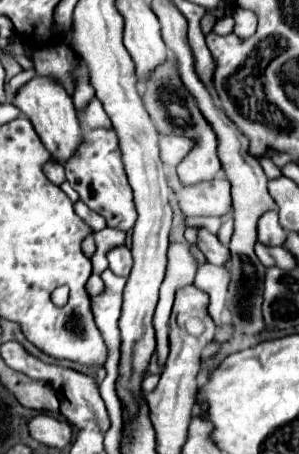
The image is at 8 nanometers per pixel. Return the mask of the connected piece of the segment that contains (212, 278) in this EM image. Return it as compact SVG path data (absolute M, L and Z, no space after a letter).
M210 263L198 267L194 285L200 285L200 289L210 295L208 313L210 313L212 321L216 321L216 327L222 327L222 309L224 309L224 301L226 301L228 283L230 283L230 277L228 277L226 269L210 265Z

